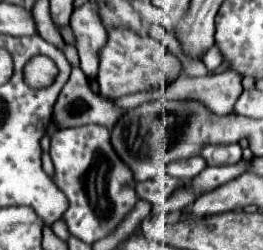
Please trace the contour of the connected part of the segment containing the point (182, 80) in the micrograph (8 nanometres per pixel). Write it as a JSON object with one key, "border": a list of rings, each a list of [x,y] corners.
{"border":[[[167,34],[165,44],[168,50],[180,59],[184,75],[180,75],[166,89],[154,89],[154,91],[142,91],[142,93],[136,93],[136,95],[128,95],[128,97],[118,99],[116,105],[122,105],[122,109],[132,109],[132,107],[138,107],[142,103],[160,101],[160,99],[180,99],[180,101],[182,99],[196,99],[196,101],[202,101],[208,109],[212,109],[212,113],[216,113],[216,115],[232,115],[236,97],[240,97],[240,93],[242,93],[242,83],[240,83],[242,77],[234,71],[224,71],[224,73],[211,75],[201,60],[194,61],[184,55],[180,43],[172,34]]]}

